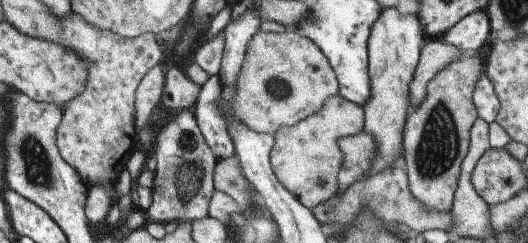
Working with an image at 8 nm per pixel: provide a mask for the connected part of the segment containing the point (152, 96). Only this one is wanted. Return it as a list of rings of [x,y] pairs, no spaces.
[[[155,65],[150,71],[143,75],[143,78],[139,81],[140,85],[135,93],[135,112],[134,123],[135,131],[138,135],[150,121],[152,113],[154,113],[154,107],[160,103],[165,77],[164,71],[162,71],[162,65]]]

